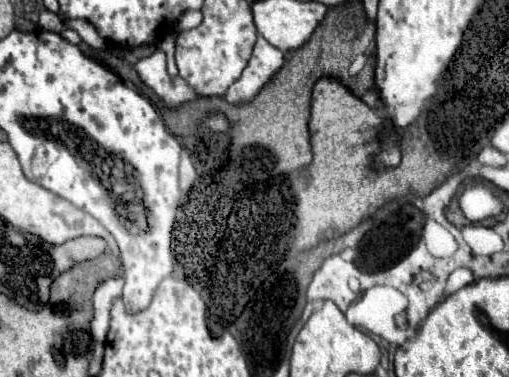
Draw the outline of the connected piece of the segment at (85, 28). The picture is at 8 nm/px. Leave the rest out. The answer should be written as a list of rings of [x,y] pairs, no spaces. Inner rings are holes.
[[[66,18],[66,30],[68,28],[72,28],[72,30],[76,30],[78,34],[80,34],[80,38],[88,44],[88,46],[92,46],[92,48],[96,48],[96,50],[104,50],[106,48],[106,40],[102,40],[100,36],[98,36],[98,32],[96,32],[96,28],[90,24],[90,22],[86,22],[86,20],[70,20],[70,18]]]

